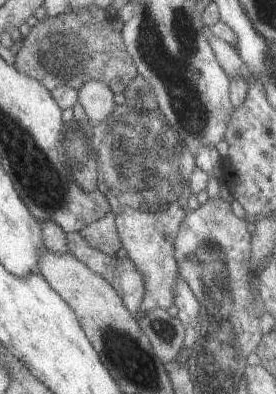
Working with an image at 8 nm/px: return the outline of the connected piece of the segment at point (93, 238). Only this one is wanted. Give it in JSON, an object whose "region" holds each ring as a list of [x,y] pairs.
{"region":[[[108,212],[100,220],[88,224],[78,234],[86,240],[86,244],[90,244],[90,248],[94,248],[102,254],[108,254],[108,256],[114,256],[114,252],[118,248],[122,248],[118,234],[116,234],[116,218],[112,212]]]}

